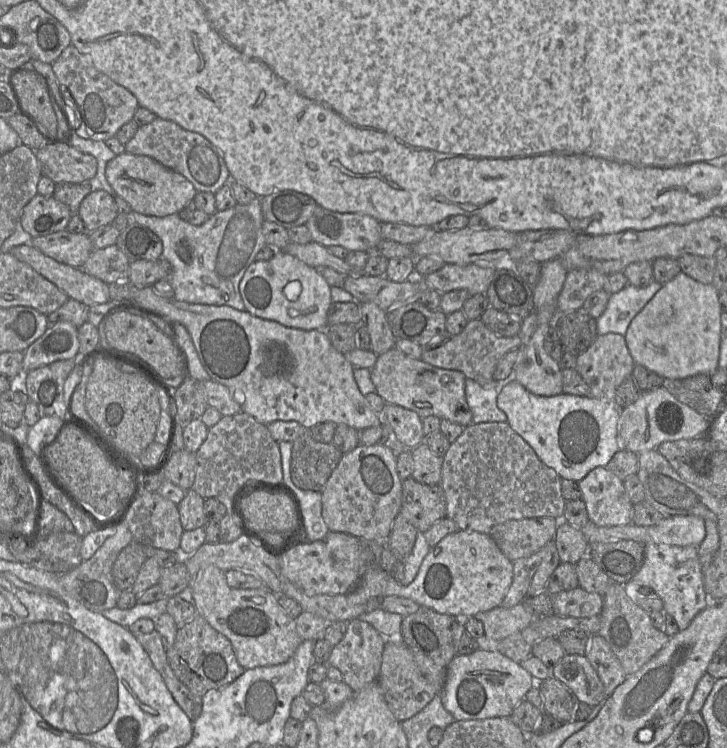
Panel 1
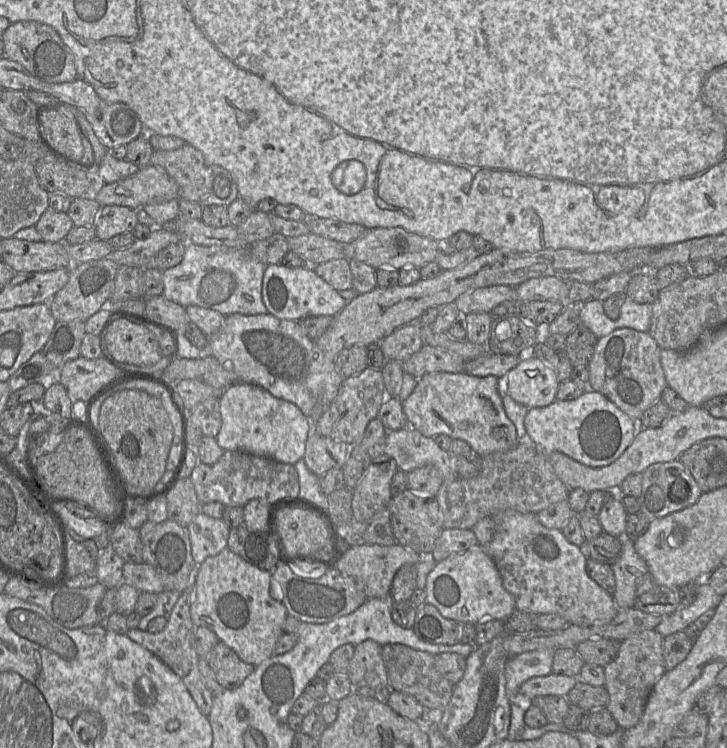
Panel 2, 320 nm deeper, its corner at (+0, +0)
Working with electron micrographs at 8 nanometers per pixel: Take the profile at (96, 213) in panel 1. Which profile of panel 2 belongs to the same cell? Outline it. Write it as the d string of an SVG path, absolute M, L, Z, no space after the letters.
M105 205L101 207L97 215L94 229L98 239L109 241L118 234L132 232L138 223L137 209Z

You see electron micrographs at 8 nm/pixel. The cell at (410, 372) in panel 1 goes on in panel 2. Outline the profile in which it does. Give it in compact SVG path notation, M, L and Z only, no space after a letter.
M437 372L417 380L413 392L402 402L410 427L425 437L446 435L467 442L477 456L508 451L520 442L517 429L505 413L503 383L495 376L477 377L466 372Z

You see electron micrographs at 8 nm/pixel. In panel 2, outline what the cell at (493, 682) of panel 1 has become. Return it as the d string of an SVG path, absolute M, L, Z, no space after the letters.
M550 674L526 680L519 688L519 693L528 701L539 696L563 696L579 681L578 677Z

